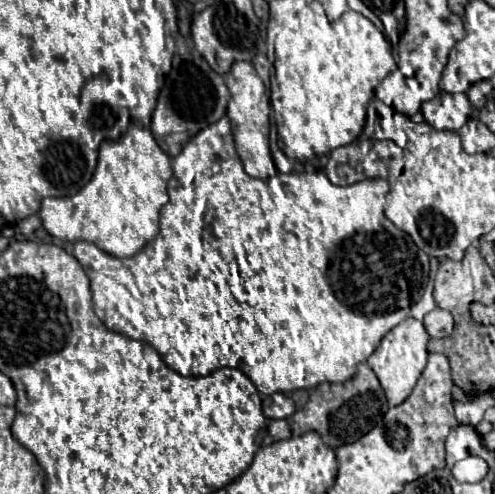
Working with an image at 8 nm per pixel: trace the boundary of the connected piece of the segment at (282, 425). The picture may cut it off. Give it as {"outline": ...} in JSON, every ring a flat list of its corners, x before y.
{"outline":[[274,419,268,423,268,433,274,437,274,439,288,439,290,437,290,425,286,419]]}

